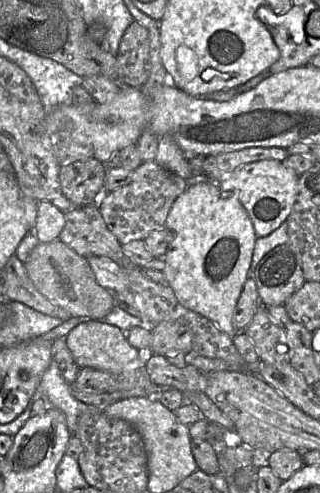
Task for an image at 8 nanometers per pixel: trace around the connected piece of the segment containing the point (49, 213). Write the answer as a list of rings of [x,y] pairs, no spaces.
[[[38,201],[37,216],[33,233],[40,243],[48,243],[59,238],[65,226],[65,213],[49,201]]]

